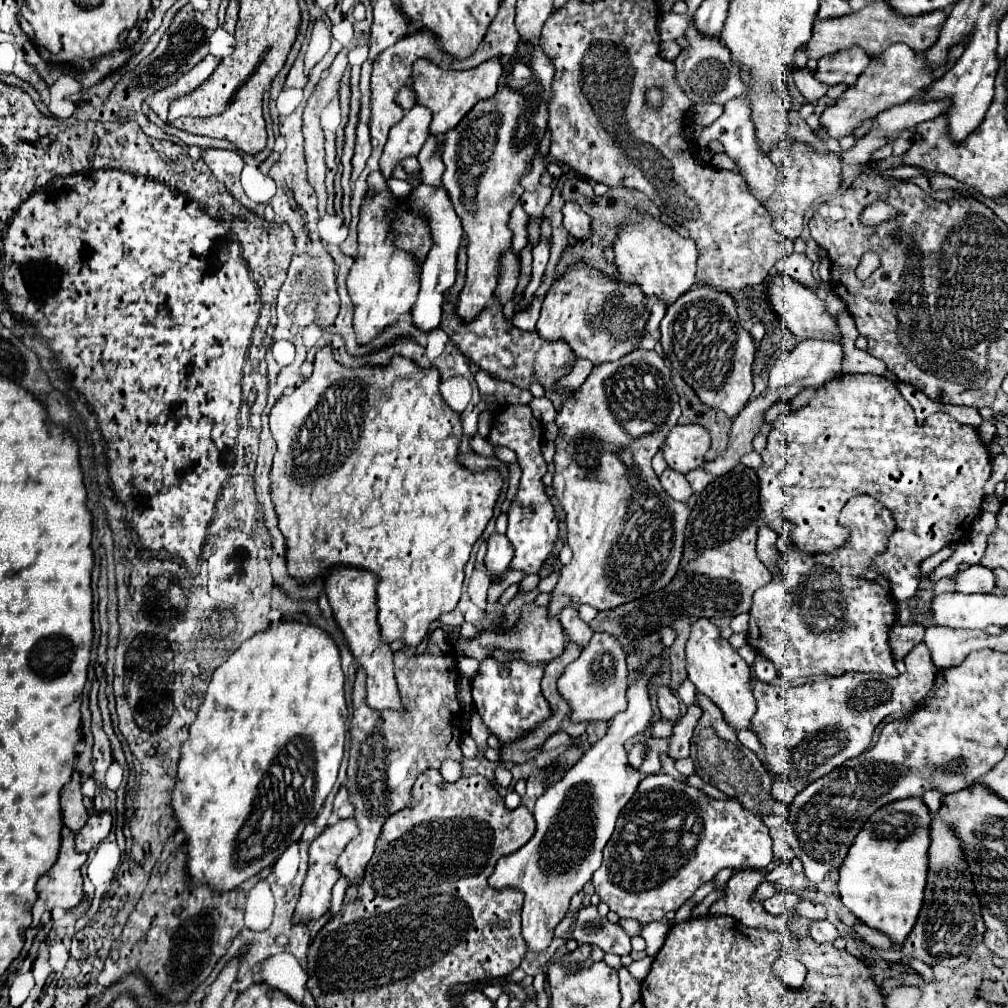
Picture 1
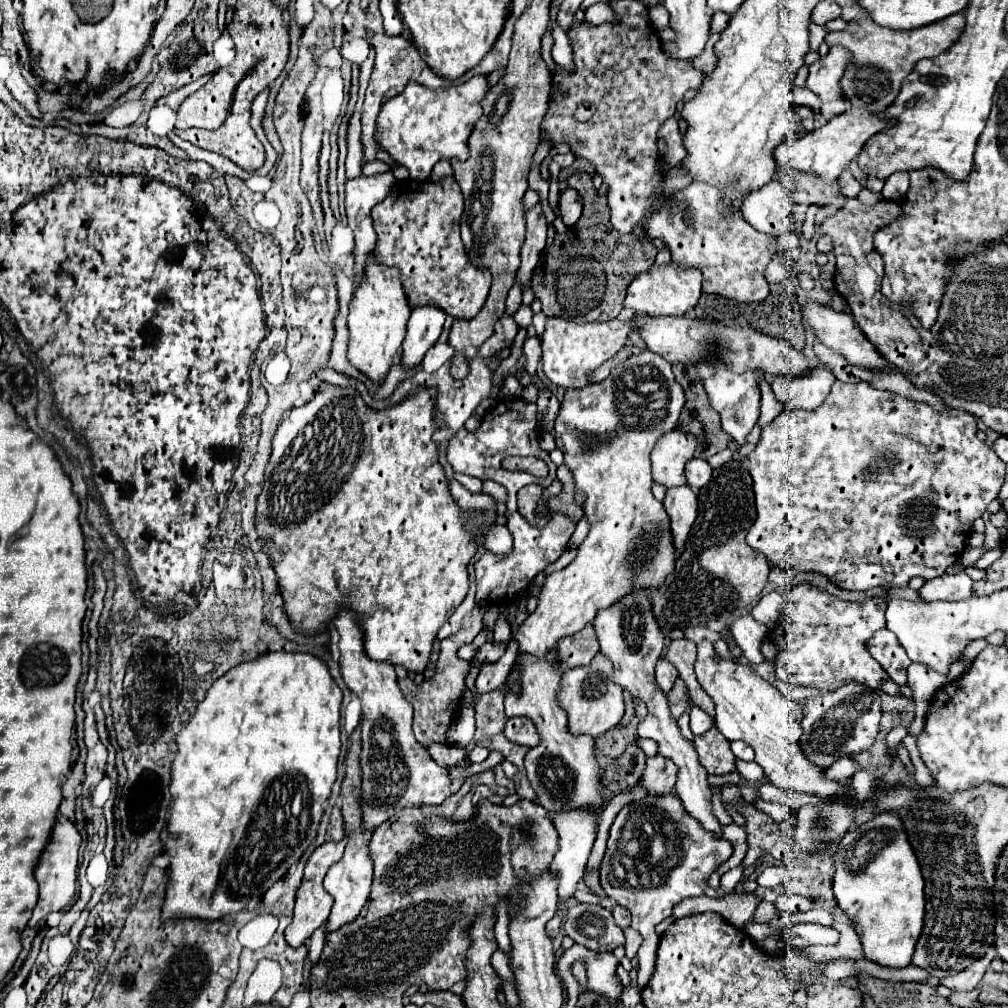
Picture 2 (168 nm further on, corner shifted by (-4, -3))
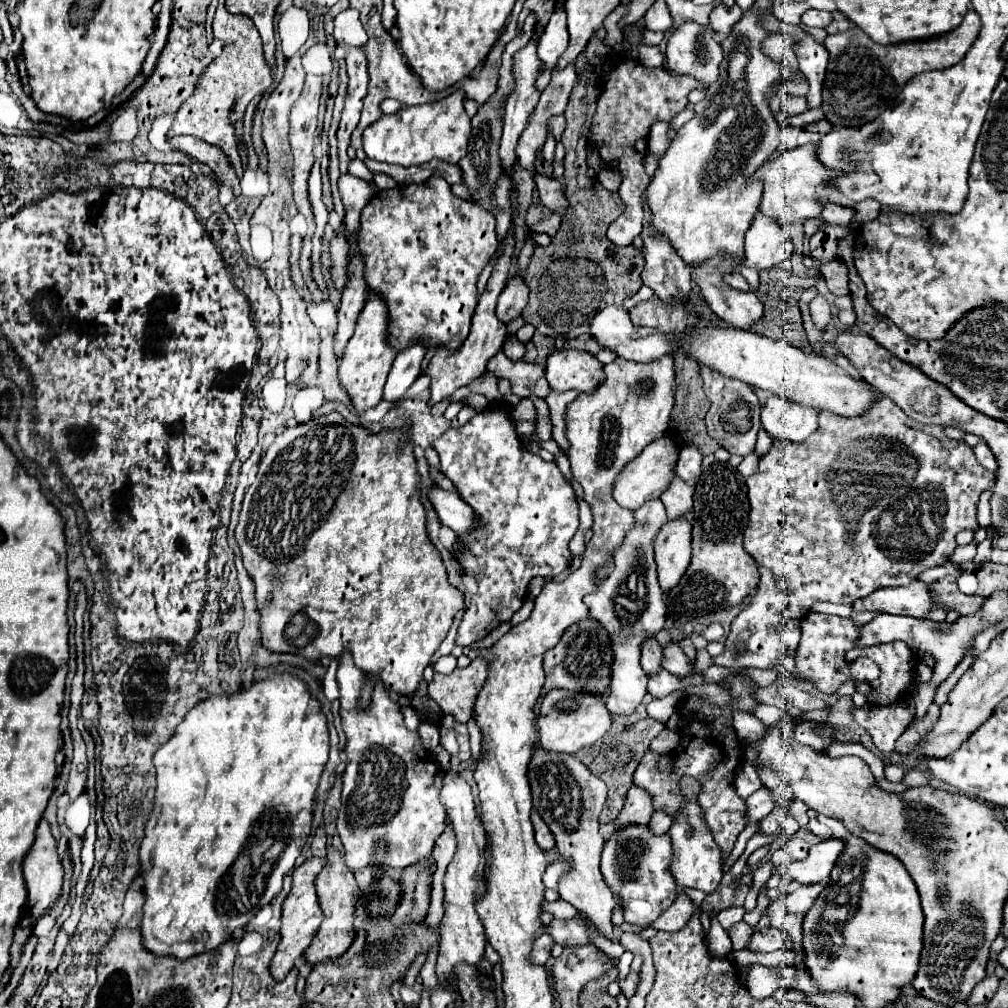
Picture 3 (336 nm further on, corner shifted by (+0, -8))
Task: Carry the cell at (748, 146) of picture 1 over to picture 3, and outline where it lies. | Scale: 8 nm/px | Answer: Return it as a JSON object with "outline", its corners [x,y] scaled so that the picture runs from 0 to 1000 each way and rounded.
{"outline":[[[755,209],[749,211],[743,229],[739,231],[739,263],[741,265],[751,265],[751,267],[765,267],[771,265],[775,259],[783,257],[787,251],[787,239],[785,233],[771,217],[763,217],[763,213],[755,213]]]}

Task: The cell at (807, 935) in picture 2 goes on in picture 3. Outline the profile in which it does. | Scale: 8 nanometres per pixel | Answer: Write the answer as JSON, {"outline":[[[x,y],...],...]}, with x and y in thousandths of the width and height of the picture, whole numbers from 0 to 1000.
{"outline":[[[765,920],[761,924],[749,924],[745,934],[743,934],[743,941],[745,943],[771,943],[771,941],[781,941],[785,939],[785,932],[771,920]]]}

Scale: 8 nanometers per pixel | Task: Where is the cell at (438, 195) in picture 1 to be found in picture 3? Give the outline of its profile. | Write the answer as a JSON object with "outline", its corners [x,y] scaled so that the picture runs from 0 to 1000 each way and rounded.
{"outline":[[[410,340],[406,344],[402,344],[402,348],[398,348],[394,352],[394,356],[390,358],[390,364],[386,368],[384,380],[382,380],[380,396],[388,398],[388,400],[394,400],[394,398],[400,396],[406,382],[418,370],[418,358],[420,358],[422,350],[424,350],[422,340]]]}

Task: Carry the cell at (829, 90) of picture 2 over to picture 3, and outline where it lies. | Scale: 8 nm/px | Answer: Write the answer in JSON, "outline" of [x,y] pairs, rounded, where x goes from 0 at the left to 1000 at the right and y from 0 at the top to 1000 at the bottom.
{"outline":[[[805,37],[793,41],[787,49],[789,49],[791,61],[793,61],[793,68],[801,74],[801,80],[803,80],[801,102],[805,108],[813,106],[816,80],[818,80],[818,72],[820,72],[820,63],[822,63],[822,51],[818,49],[816,43],[811,43]]]}

